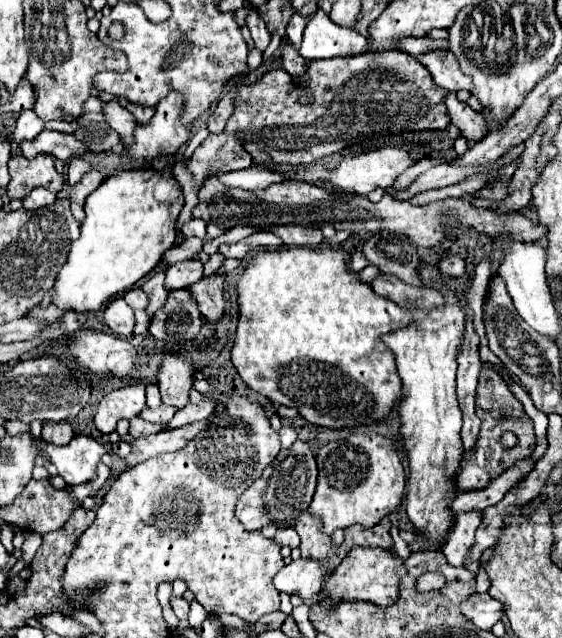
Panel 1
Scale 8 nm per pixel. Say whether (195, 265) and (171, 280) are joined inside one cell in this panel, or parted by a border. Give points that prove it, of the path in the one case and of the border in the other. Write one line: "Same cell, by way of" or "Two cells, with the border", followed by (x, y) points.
Same cell, by way of (185, 271)

